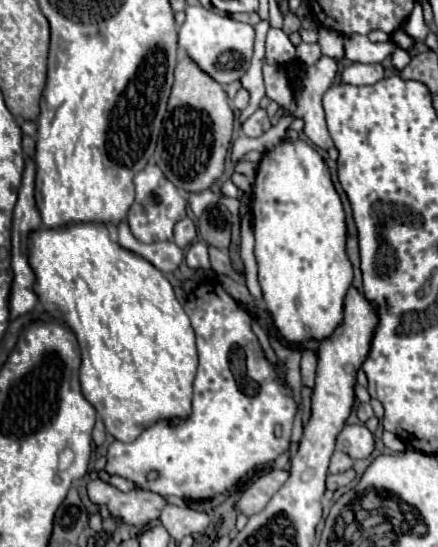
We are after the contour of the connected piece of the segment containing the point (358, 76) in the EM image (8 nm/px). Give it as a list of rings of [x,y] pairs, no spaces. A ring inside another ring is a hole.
[[[348,64],[342,74],[340,80],[344,84],[356,84],[356,86],[366,86],[366,84],[374,84],[378,80],[384,78],[384,66],[382,64]]]

